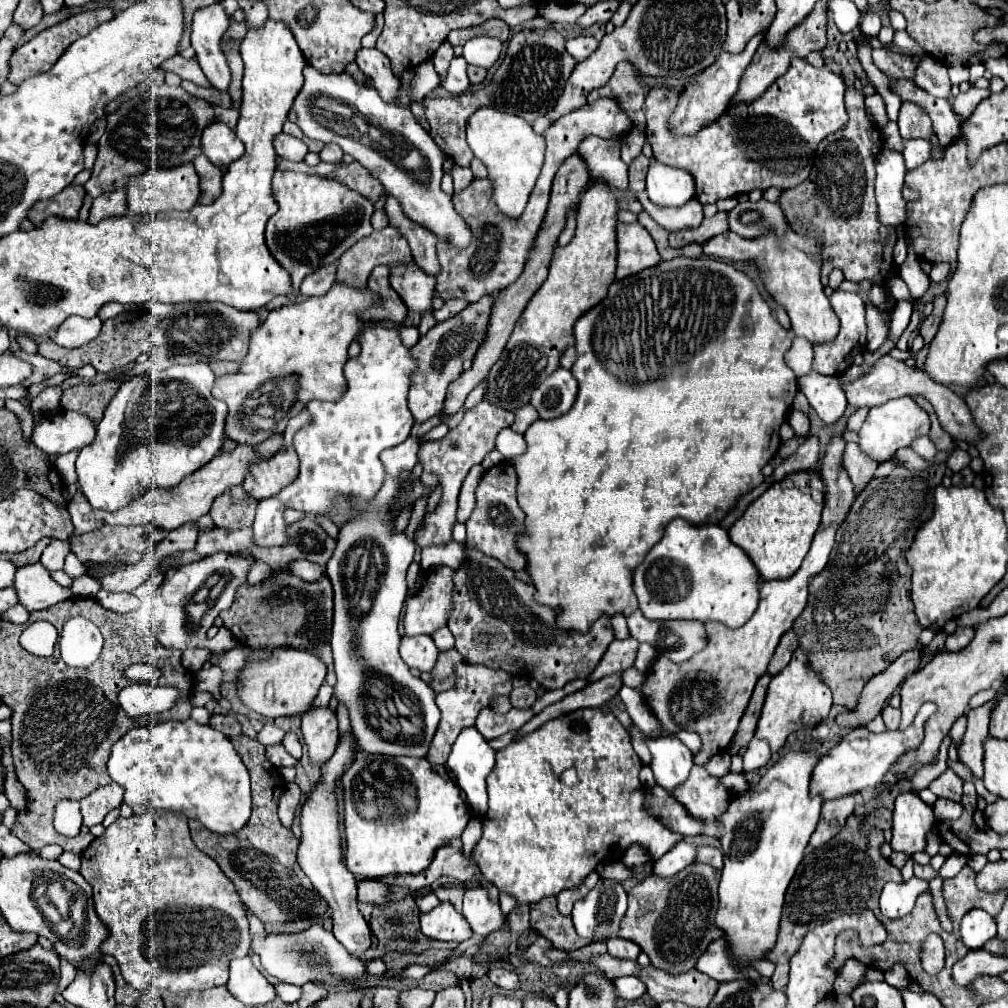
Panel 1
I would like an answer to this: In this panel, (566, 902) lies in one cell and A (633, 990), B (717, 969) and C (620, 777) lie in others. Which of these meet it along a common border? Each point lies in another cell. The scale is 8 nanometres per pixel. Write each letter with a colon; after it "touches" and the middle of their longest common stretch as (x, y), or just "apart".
A: apart
B: apart
C: touches (577, 884)

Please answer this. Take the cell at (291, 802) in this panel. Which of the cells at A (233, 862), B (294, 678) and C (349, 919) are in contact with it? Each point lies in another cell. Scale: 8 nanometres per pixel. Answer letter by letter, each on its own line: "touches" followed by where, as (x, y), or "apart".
A: touches (278, 809)
B: apart
C: touches (300, 805)

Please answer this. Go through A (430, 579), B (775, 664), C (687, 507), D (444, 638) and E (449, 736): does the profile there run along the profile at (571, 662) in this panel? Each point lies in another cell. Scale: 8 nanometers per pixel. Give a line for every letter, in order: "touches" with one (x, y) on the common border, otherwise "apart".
A: touches (451, 596)
B: apart
C: touches (556, 615)
D: touches (452, 634)
E: touches (488, 667)

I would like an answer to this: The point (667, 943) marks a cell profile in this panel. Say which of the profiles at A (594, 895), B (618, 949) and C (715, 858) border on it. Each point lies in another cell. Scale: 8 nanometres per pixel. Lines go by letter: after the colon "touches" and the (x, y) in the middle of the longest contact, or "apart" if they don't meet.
A: touches (624, 915)
B: touches (632, 941)
C: touches (708, 864)

